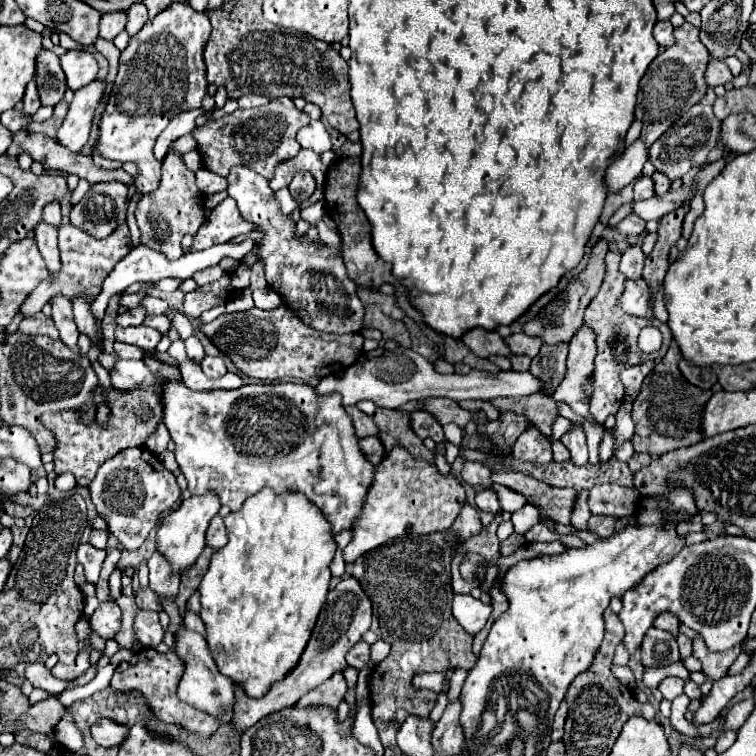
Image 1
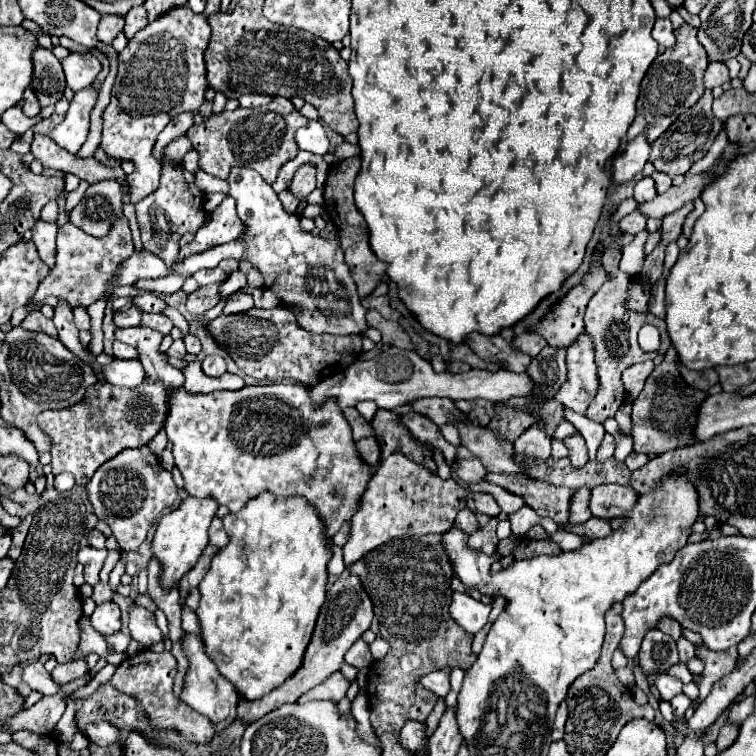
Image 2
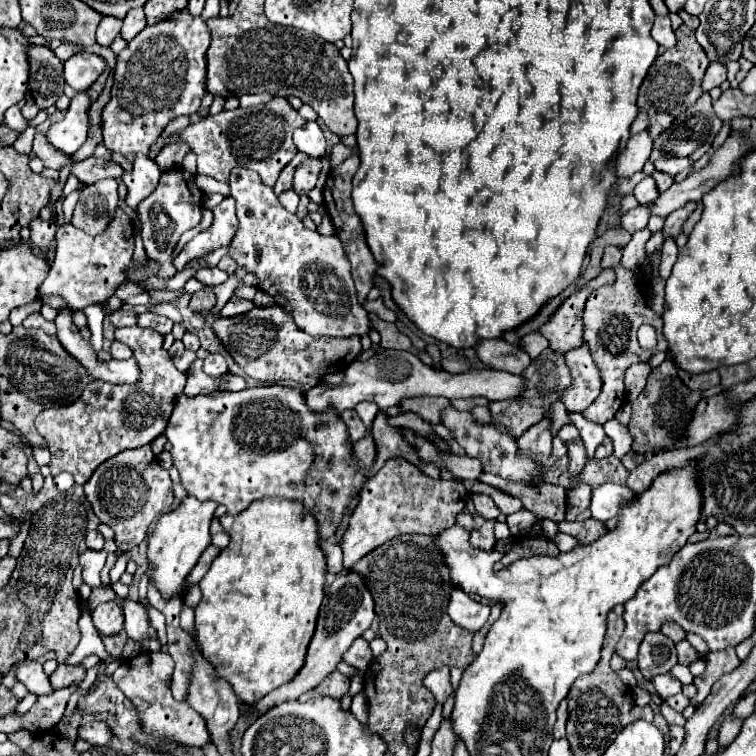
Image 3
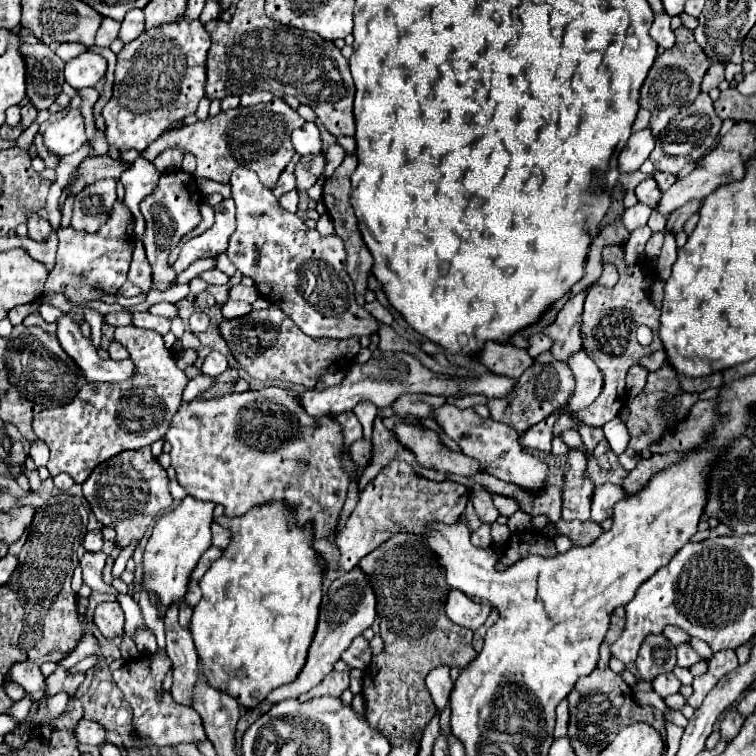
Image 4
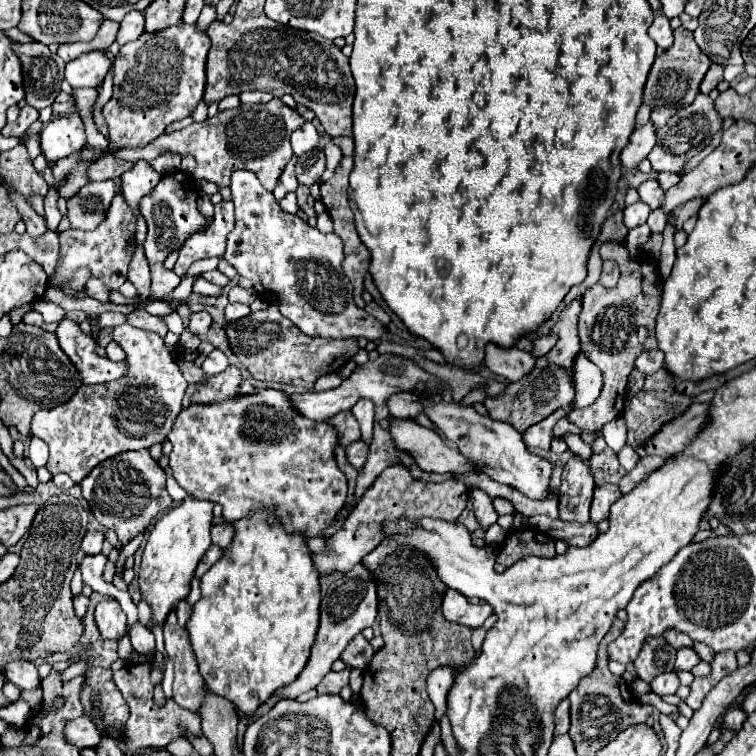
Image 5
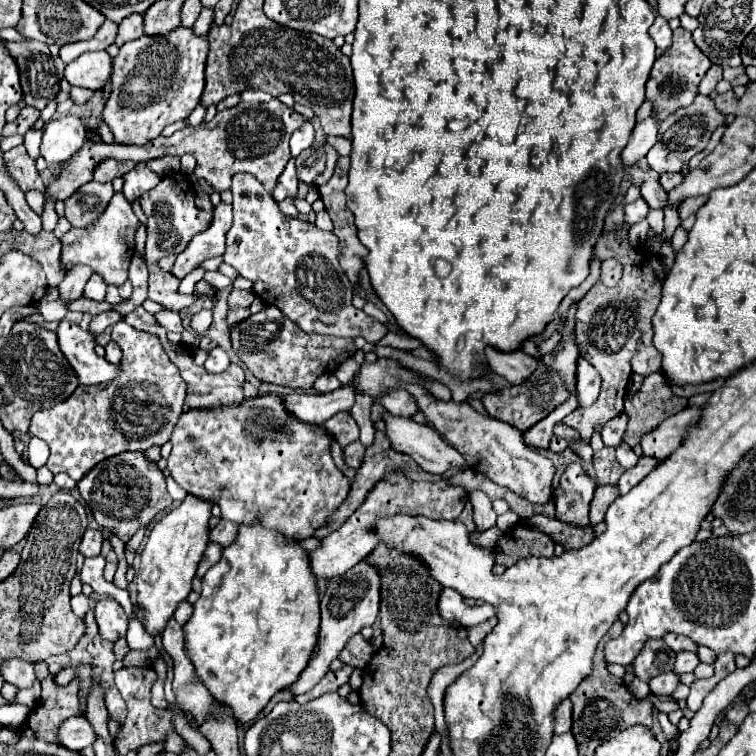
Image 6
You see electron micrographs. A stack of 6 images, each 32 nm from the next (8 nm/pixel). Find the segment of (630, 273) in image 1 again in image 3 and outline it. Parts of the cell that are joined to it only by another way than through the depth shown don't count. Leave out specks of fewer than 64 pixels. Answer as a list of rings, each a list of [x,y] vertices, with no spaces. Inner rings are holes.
[[[647,227],[633,234],[632,240],[622,248],[624,250],[624,258],[622,258],[622,266],[624,268],[636,270],[636,268],[642,266],[647,257],[645,245],[651,234]]]

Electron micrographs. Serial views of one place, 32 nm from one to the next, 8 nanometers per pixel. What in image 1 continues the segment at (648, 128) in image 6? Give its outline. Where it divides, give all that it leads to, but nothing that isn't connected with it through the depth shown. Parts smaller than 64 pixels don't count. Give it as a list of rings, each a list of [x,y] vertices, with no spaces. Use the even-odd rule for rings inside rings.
[[[638,138],[610,164],[606,172],[608,192],[620,192],[626,184],[630,184],[636,176],[640,176],[646,160],[648,160],[648,148],[642,142],[642,138]]]

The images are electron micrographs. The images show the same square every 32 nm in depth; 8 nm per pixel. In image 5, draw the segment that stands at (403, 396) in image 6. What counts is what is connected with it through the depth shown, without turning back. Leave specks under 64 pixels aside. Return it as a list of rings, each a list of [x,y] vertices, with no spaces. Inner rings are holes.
[[[400,392],[400,394],[392,394],[392,400],[386,400],[386,406],[390,410],[392,416],[404,416],[404,418],[414,418],[418,414],[424,412],[422,404],[418,402],[418,396],[414,396],[414,392]]]

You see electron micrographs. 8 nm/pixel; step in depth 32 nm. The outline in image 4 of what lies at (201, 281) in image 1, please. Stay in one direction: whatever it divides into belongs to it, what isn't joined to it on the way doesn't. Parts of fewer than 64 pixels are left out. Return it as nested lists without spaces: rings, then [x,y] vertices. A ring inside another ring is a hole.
[[[214,268],[214,270],[210,270],[210,272],[202,272],[200,278],[206,280],[206,282],[210,282],[210,284],[228,284],[228,280],[230,280],[230,278],[228,278],[224,272],[220,272],[218,268]]]

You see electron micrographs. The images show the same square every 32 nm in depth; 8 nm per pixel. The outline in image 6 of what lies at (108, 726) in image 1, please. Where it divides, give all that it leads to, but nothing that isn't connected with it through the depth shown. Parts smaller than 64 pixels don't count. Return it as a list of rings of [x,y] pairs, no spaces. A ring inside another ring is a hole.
[[[84,716],[66,718],[58,728],[58,742],[74,752],[82,752],[82,748],[92,746],[94,738],[94,730]]]

